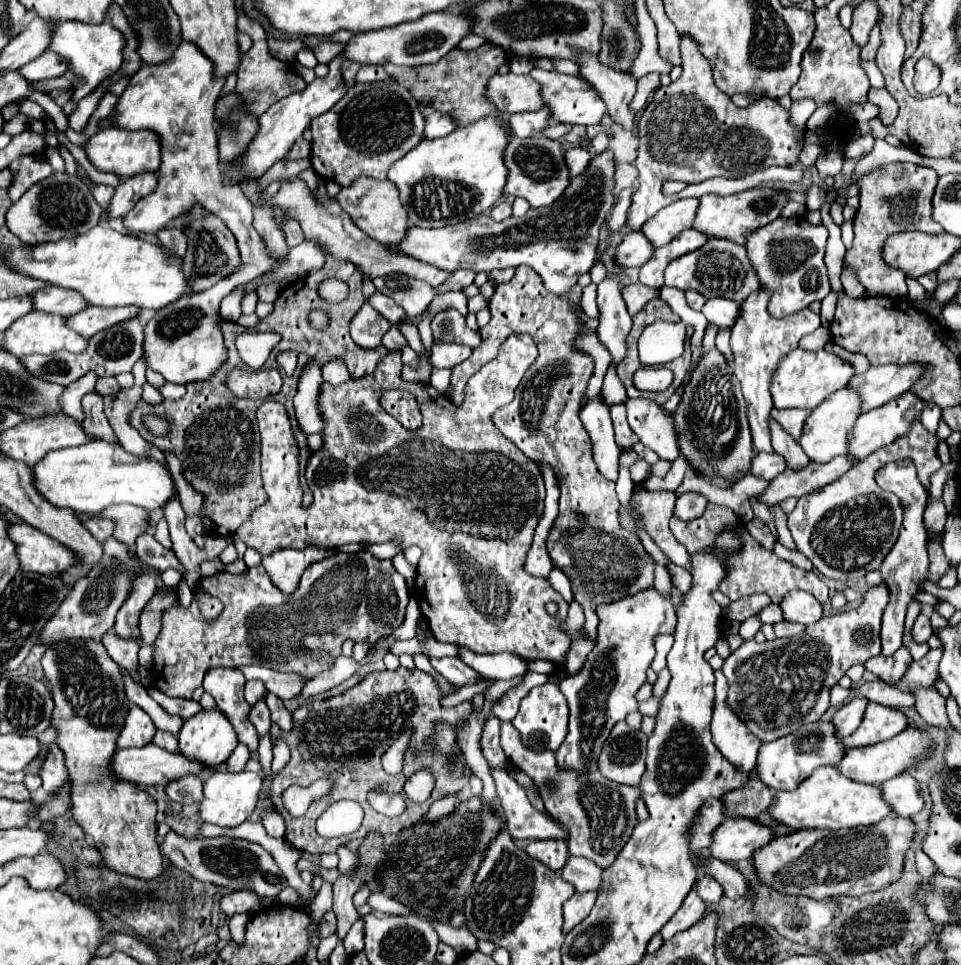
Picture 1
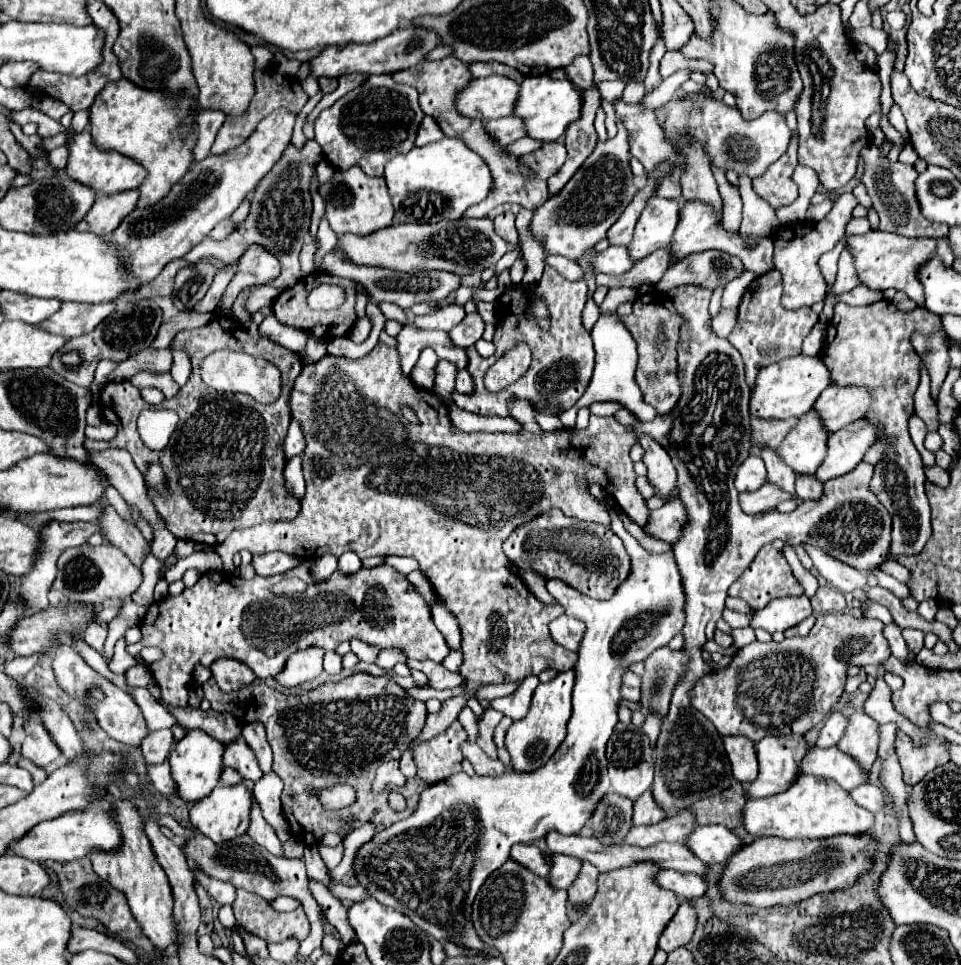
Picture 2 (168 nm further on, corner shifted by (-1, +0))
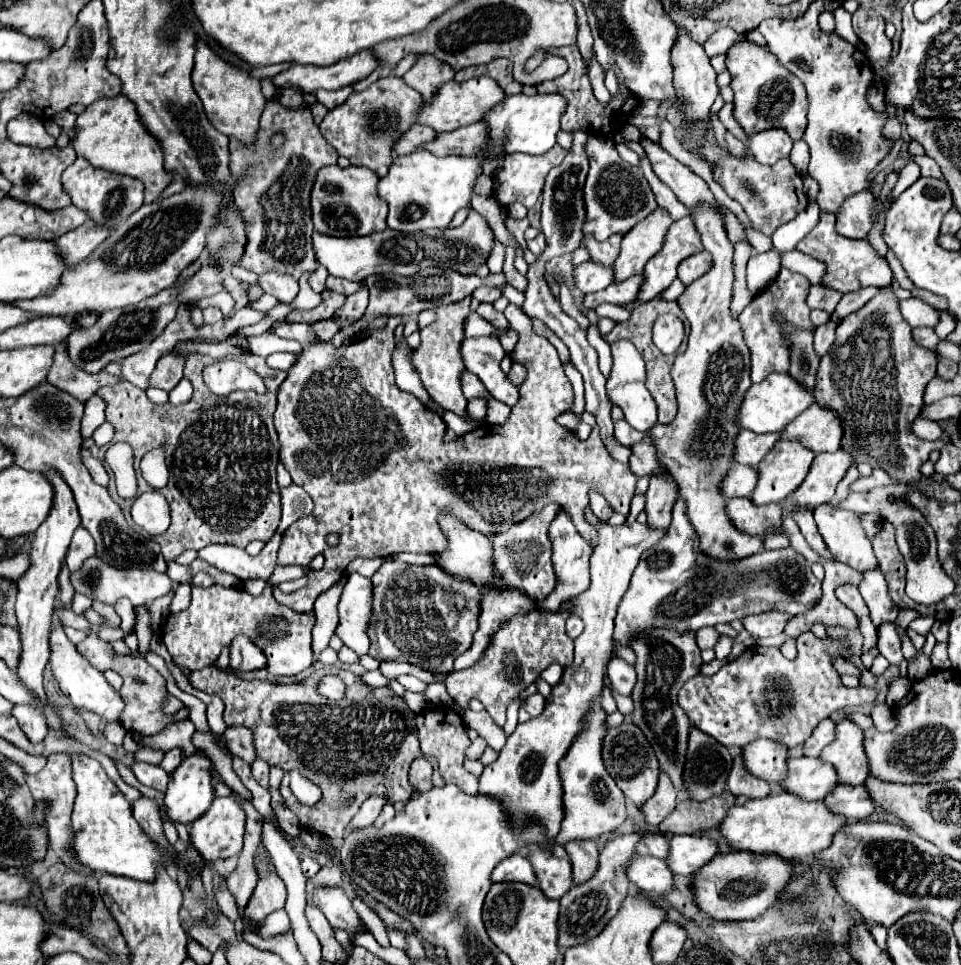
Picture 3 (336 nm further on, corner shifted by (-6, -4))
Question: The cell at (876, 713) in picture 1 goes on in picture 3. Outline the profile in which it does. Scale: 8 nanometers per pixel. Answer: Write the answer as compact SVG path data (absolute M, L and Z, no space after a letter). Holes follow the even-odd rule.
M851 720L837 724L837 738L821 752L821 758L837 768L841 784L863 784L871 774L863 748L863 728Z

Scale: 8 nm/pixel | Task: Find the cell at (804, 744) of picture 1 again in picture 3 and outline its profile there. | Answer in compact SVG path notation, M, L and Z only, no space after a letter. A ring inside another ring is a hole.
M761 738L747 744L741 754L753 776L769 784L781 784L787 778L787 746L781 742Z

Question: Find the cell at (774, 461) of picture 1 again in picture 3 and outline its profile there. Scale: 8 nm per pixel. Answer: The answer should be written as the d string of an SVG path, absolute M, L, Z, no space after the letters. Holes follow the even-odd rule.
M735 464L729 474L723 480L723 492L725 498L733 498L733 496L751 496L753 488L757 484L757 470L743 466L743 464Z

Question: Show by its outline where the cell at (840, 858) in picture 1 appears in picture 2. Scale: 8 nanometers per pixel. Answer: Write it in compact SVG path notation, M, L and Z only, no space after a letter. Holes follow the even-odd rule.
M834 836L826 840L780 840L758 838L740 848L728 860L720 892L732 904L772 908L802 902L814 894L852 886L870 866L876 844L868 836Z

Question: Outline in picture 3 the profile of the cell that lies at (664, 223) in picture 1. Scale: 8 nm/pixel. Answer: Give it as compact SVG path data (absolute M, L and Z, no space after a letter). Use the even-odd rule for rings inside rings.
M655 208L639 224L635 224L633 232L627 232L623 236L621 254L613 264L615 282L643 272L649 258L653 258L661 250L661 244L665 242L665 232L671 224L673 220L669 212L665 208Z

